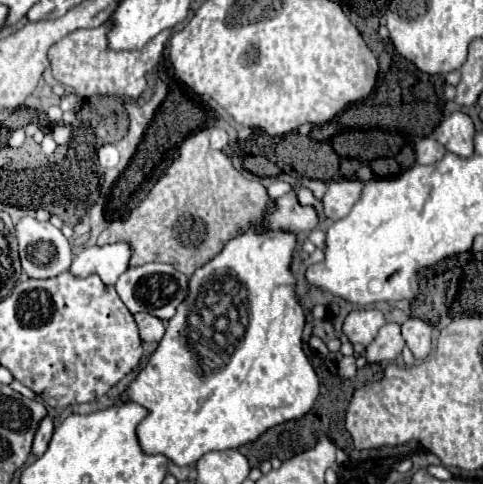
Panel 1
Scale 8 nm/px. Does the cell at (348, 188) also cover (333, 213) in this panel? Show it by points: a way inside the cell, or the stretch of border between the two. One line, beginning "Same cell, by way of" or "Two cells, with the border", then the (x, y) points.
Same cell, by way of (341, 202)

